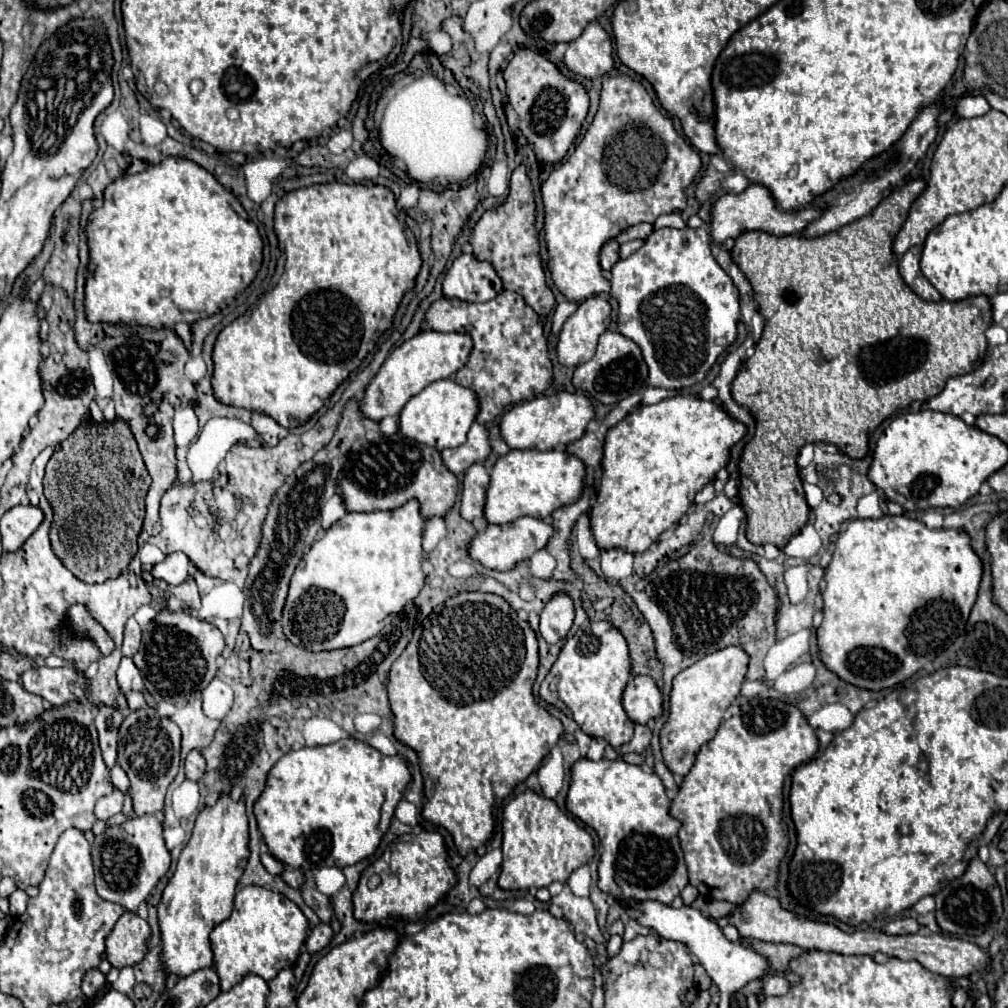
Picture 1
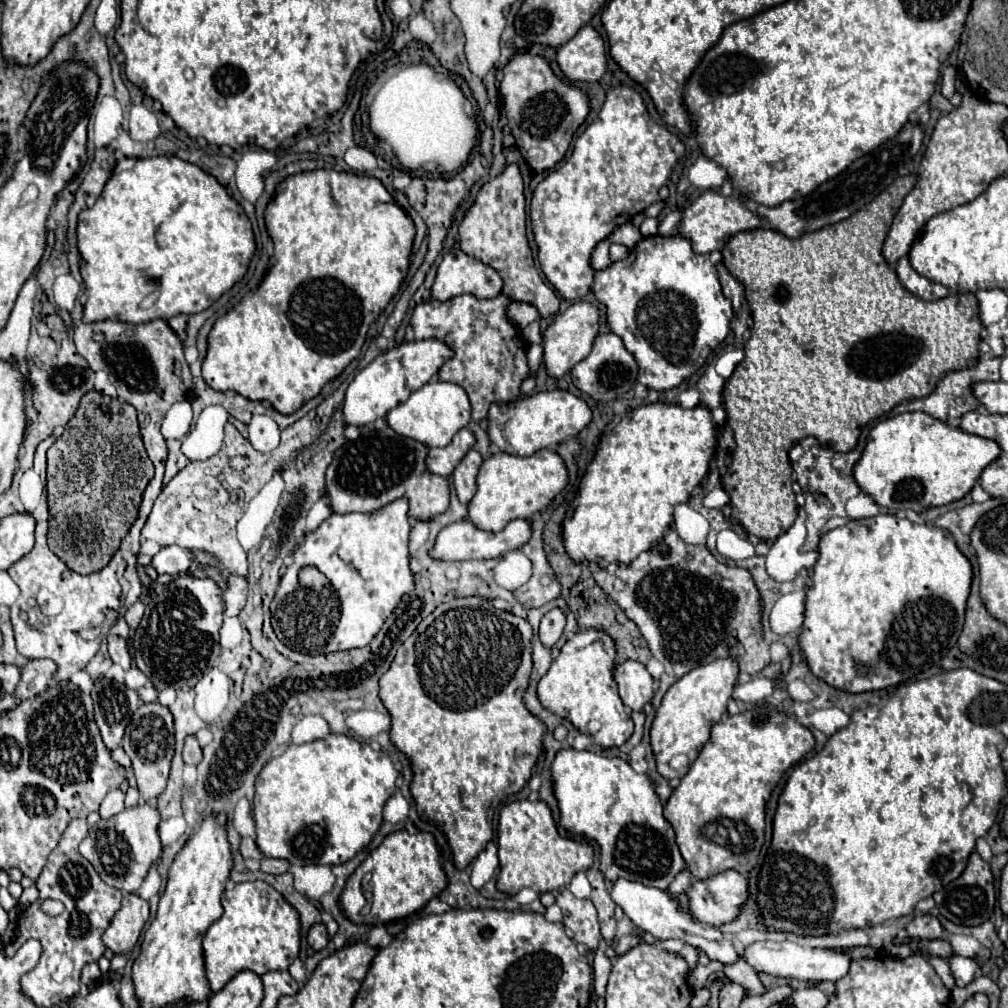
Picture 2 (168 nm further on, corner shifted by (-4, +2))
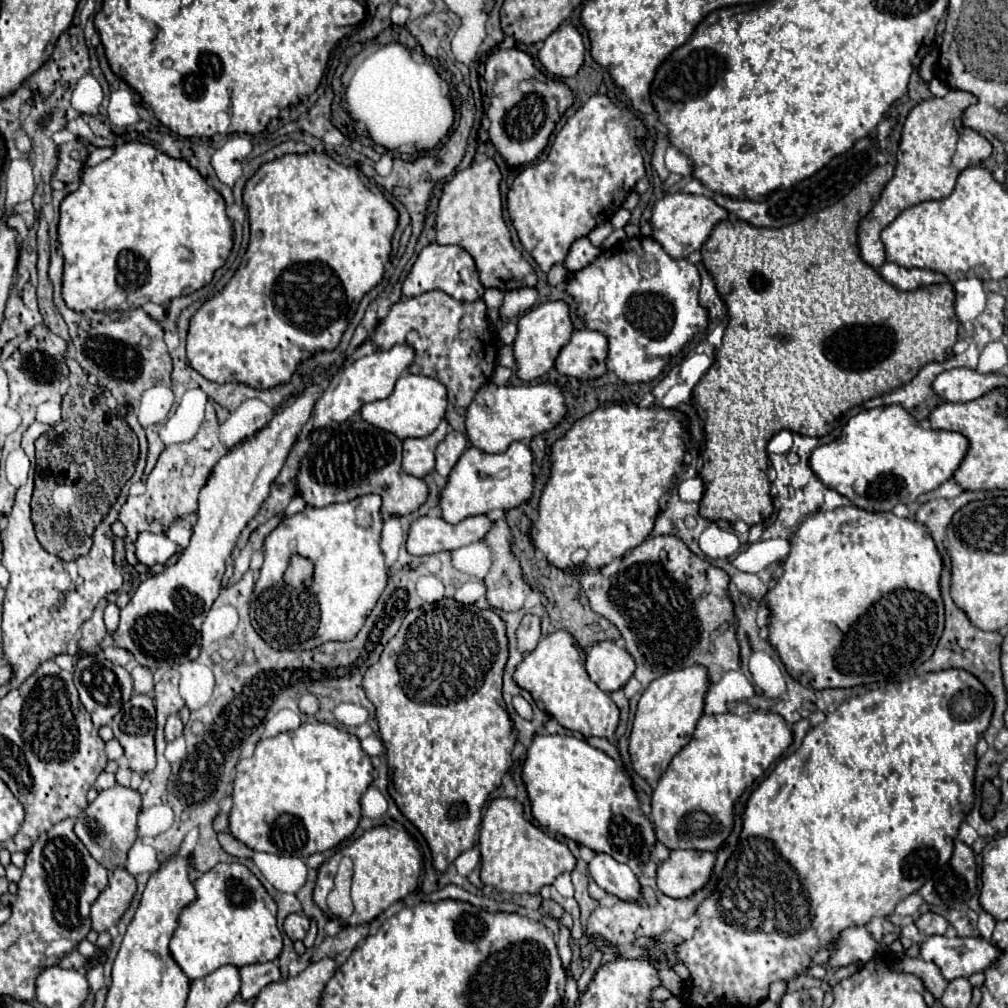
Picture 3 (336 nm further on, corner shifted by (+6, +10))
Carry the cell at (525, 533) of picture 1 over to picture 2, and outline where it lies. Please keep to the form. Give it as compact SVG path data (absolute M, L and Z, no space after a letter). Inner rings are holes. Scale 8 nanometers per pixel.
M520 518L512 520L502 532L482 532L480 528L474 528L474 524L470 524L468 520L462 520L440 530L434 548L430 550L430 556L438 560L494 560L506 556L506 552L522 548L522 544L530 540L530 536L532 536L530 522Z

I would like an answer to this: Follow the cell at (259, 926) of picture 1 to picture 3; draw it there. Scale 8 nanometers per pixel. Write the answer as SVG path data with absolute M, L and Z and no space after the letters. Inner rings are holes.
M216 864L194 880L194 890L196 900L180 910L178 928L170 940L170 954L190 980L204 978L224 964L242 968L280 956L282 936L276 926L276 902L244 864Z

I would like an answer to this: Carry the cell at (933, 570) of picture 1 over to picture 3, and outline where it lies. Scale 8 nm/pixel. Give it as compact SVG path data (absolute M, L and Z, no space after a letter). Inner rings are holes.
M840 506L834 510L818 510L814 514L808 514L796 534L790 538L790 552L786 556L786 560L782 562L782 576L776 580L776 586L770 588L764 596L764 606L770 610L770 622L768 622L768 642L772 644L772 648L778 652L782 664L786 666L786 672L802 682L804 686L812 686L814 690L824 690L824 688L850 688L850 686L858 686L858 684L872 684L872 682L900 682L908 676L914 674L914 670L924 664L940 636L944 630L944 606L942 606L942 598L940 598L940 588L938 588L938 580L940 580L940 572L942 572L942 558L934 546L934 540L930 536L930 532L924 528L924 524L916 522L916 520L906 520L906 518L898 518L892 512L866 512L866 510L858 510L856 506Z

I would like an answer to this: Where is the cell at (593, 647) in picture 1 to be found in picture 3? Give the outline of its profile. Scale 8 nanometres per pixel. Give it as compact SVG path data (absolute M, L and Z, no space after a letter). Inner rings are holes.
M558 630L544 636L532 652L524 654L524 660L514 672L514 682L528 690L538 708L550 714L560 726L580 732L582 736L612 738L618 726L618 708L612 698L588 678L584 660L584 650L576 644L576 640L568 632Z

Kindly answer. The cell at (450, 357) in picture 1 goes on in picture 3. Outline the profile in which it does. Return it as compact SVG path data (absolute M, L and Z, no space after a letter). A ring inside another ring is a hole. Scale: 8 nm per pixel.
M394 346L392 350L374 352L370 356L364 356L360 360L352 362L348 368L344 368L340 374L336 374L330 380L330 386L316 400L314 428L324 428L330 422L344 422L354 412L358 412L366 402L374 402L374 400L382 400L382 398L390 396L398 376L408 370L412 360L414 360L414 352L410 346Z

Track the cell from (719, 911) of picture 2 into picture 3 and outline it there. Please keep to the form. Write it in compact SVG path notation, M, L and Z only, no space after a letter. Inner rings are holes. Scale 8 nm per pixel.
M672 850L668 860L658 864L656 886L672 898L688 898L708 882L714 860L714 852Z

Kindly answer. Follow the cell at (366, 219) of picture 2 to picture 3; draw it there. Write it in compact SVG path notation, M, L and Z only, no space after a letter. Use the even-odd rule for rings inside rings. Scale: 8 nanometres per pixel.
M284 154L262 164L244 186L250 242L238 272L220 294L206 300L190 318L186 354L196 372L212 382L242 382L272 388L288 382L298 364L316 350L334 350L362 296L384 274L398 212L378 186L356 166L342 166L326 154ZM332 270L340 284L332 284Z

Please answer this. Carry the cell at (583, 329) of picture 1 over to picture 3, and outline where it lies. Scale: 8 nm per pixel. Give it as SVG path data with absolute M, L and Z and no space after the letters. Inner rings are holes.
M562 300L554 302L544 302L534 306L532 310L524 312L518 320L518 336L514 340L514 360L518 364L516 376L524 382L536 380L542 374L546 374L552 366L554 360L564 344L568 344L572 336L572 322L568 314L568 304Z

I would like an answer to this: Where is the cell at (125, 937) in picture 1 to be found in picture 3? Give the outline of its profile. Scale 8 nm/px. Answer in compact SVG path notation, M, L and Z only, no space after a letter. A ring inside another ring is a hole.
M114 868L110 872L108 886L100 892L92 904L92 928L96 932L108 930L120 920L124 910L130 906L136 892L136 880L126 868Z

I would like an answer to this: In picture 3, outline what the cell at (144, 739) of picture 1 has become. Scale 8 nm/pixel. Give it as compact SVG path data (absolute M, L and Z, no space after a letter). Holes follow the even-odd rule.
M132 694L128 704L114 716L112 720L112 730L120 746L124 748L124 756L128 760L128 766L138 772L150 772L156 766L156 752L154 752L154 730L156 730L156 710L154 710L154 700L146 694Z

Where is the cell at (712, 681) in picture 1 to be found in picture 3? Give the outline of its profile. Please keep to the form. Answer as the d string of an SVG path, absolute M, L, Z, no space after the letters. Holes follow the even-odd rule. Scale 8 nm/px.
M702 666L682 668L656 678L638 700L628 754L634 772L644 778L652 788L668 768L674 754L688 744L696 722L704 712L704 696L708 690L708 672Z

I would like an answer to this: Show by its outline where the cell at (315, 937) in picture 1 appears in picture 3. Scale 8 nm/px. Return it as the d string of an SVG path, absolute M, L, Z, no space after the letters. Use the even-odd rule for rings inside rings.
M292 914L284 920L284 932L288 934L290 940L304 940L308 926L310 926L310 920L304 914Z

